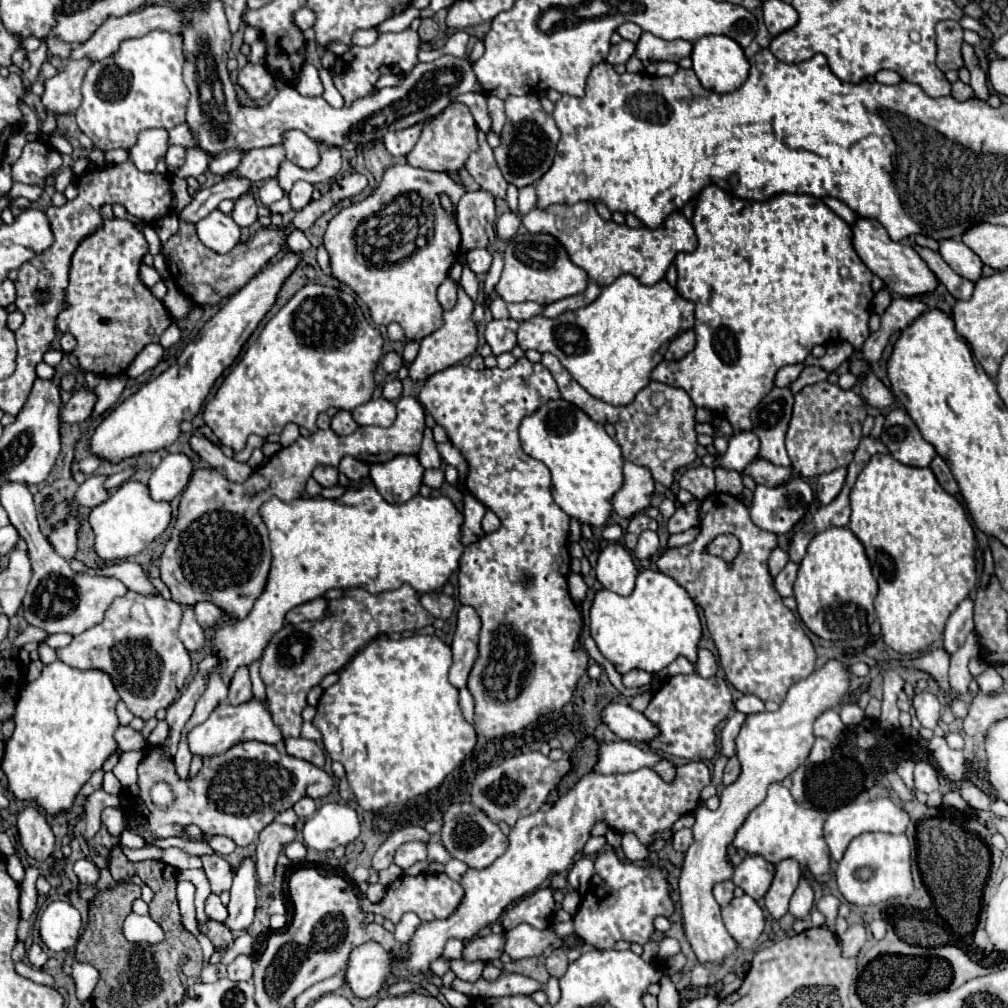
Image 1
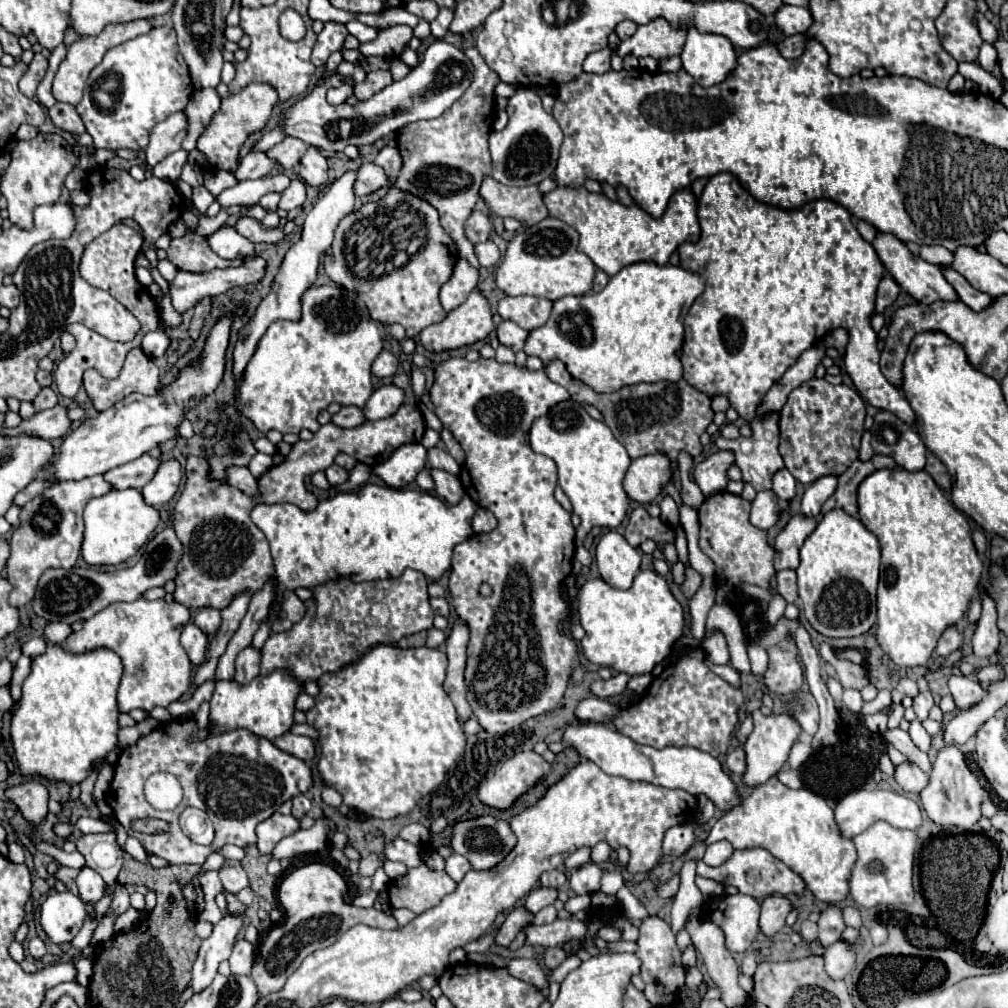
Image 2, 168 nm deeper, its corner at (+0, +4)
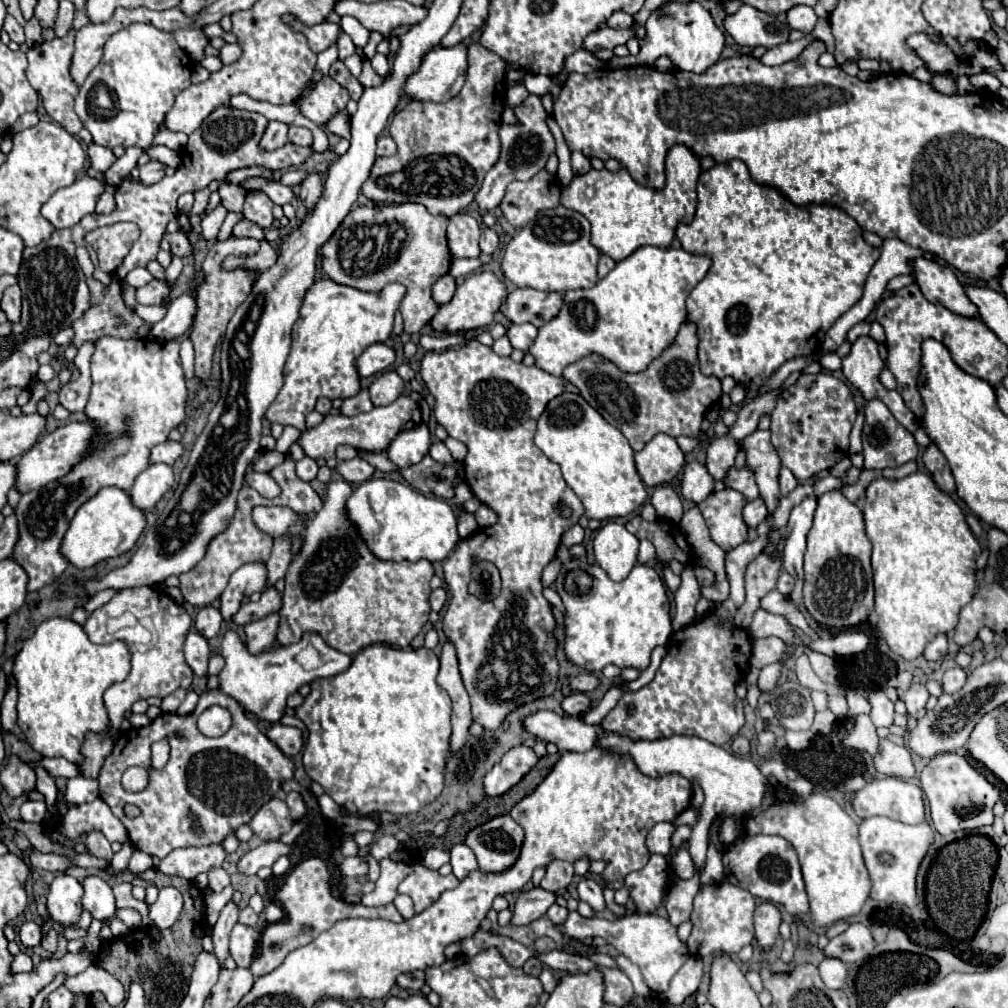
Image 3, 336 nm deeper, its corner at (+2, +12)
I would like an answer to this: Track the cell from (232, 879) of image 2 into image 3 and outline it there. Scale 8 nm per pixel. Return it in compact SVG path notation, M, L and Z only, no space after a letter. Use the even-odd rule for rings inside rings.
M226 887L220 895L206 897L206 909L204 909L204 911L206 911L206 917L208 917L208 919L216 919L218 913L220 913L220 909L230 901L232 893L234 893L234 889L232 889L232 887Z

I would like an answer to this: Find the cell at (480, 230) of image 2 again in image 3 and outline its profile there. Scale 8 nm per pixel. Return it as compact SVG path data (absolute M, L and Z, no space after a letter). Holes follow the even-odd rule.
M466 213L452 215L448 223L448 233L446 233L450 255L452 257L478 257L480 233L482 233L480 225L474 217Z

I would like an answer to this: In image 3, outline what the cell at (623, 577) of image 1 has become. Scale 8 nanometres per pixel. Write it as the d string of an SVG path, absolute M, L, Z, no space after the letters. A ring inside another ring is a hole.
M608 521L594 539L594 555L612 581L622 581L636 565L638 539L624 525Z

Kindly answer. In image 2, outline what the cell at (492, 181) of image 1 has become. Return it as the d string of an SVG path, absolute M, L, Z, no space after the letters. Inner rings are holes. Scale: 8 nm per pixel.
M486 175L480 187L480 195L496 215L516 217L526 227L548 217L542 195L536 187L506 187L492 175Z

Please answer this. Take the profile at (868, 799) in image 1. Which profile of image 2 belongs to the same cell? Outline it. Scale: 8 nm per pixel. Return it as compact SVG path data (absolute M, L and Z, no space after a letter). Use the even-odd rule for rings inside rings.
M872 780L867 782L864 787L841 799L834 809L834 818L838 823L838 831L842 835L846 835L846 839L858 835L860 831L868 829L876 821L886 821L896 829L918 829L922 823L920 807L912 799L892 790L885 781L876 784Z

